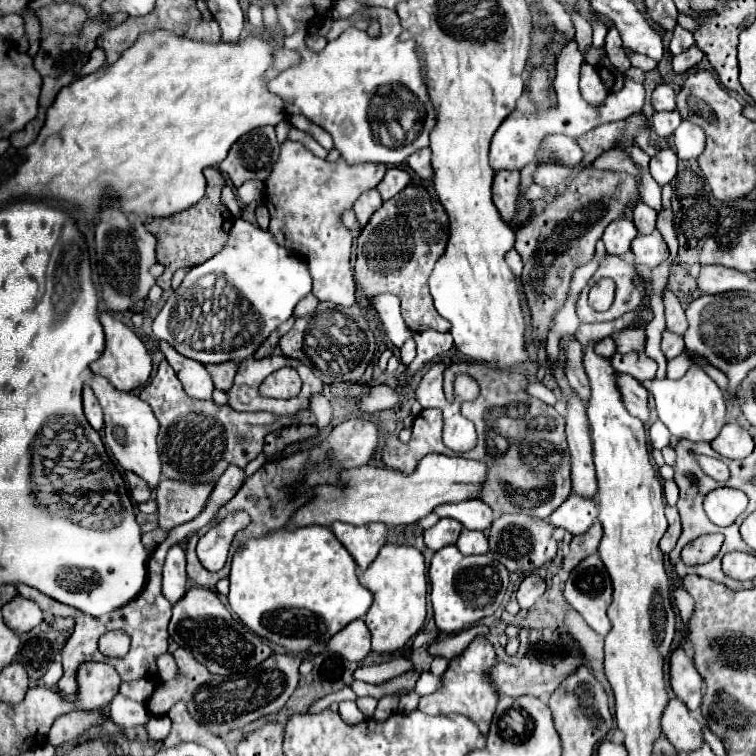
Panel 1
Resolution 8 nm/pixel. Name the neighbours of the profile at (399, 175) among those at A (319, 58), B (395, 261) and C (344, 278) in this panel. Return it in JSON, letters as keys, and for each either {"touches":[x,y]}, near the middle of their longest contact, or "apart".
{"A":{"touches":[396,165]},"B":{"touches":[400,191]},"C":{"touches":[382,177]}}

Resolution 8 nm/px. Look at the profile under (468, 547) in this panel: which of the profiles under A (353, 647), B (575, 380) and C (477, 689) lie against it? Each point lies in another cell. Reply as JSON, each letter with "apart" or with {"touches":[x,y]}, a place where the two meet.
{"A":"apart","B":"apart","C":"apart"}

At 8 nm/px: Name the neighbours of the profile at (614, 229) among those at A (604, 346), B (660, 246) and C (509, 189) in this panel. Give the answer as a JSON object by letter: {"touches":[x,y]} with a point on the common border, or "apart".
{"A":"apart","B":{"touches":[631,244]},"C":"apart"}

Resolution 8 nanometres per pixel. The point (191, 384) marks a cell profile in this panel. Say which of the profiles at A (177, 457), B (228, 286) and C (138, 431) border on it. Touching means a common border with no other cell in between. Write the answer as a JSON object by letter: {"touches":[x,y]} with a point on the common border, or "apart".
{"A":{"touches":[181,383]},"B":{"touches":[179,352]},"C":"apart"}

